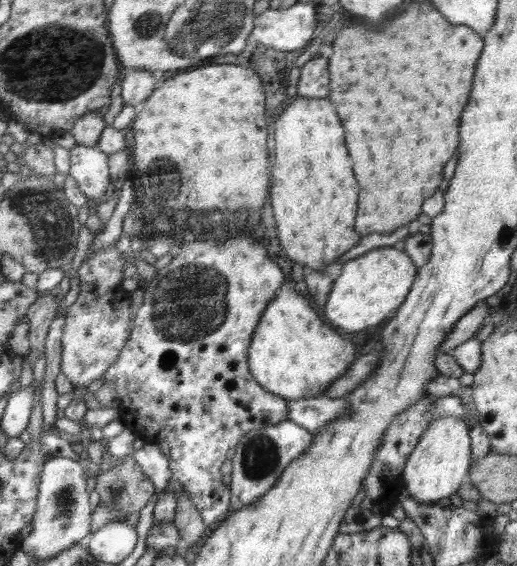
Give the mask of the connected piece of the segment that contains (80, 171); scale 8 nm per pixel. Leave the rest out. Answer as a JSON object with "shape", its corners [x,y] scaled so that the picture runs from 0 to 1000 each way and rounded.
{"shape":[[[151,258],[135,265],[135,299],[132,311],[141,313],[168,350],[201,348],[217,329],[209,306],[207,274],[193,263]]]}

